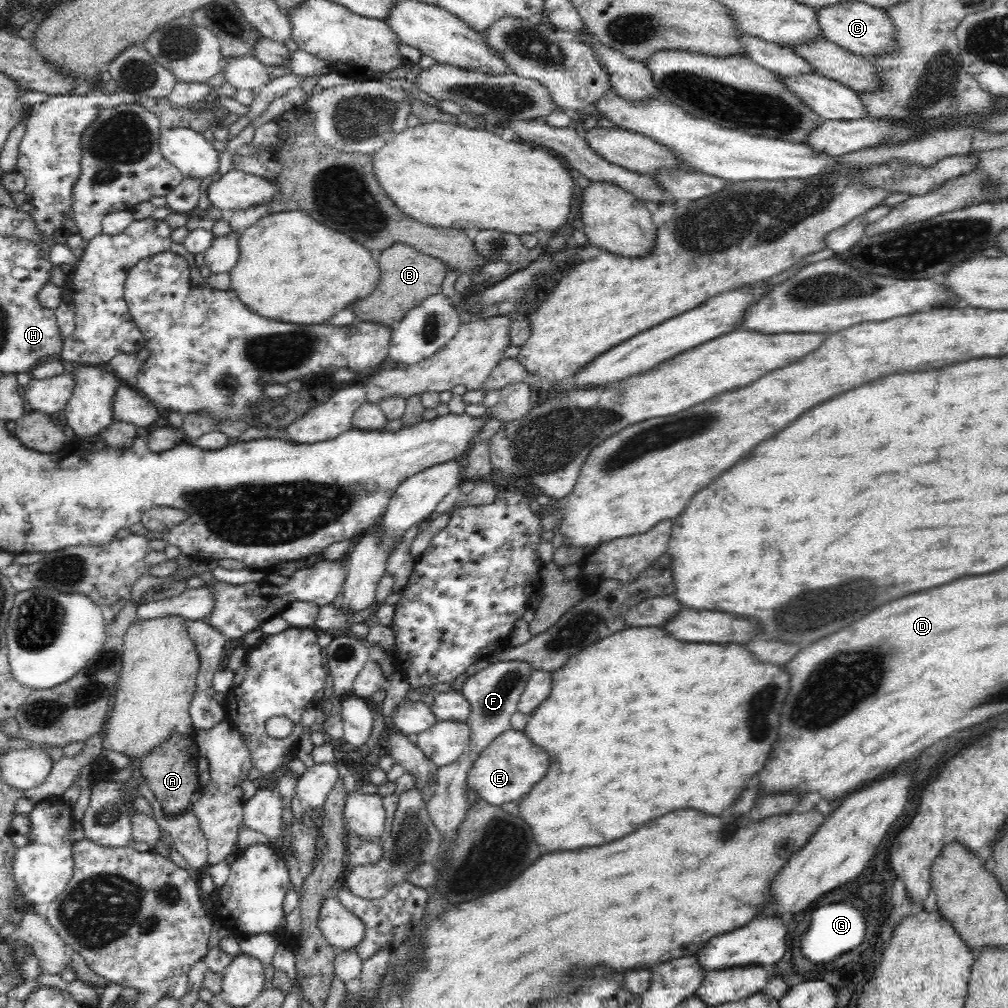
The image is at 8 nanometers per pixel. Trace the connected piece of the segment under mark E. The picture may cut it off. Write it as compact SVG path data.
M510 728L496 736L470 767L467 776L467 788L476 790L478 798L484 799L492 806L501 807L506 802L518 804L518 800L530 792L542 776L546 776L550 760L542 748L531 742L523 731Z

